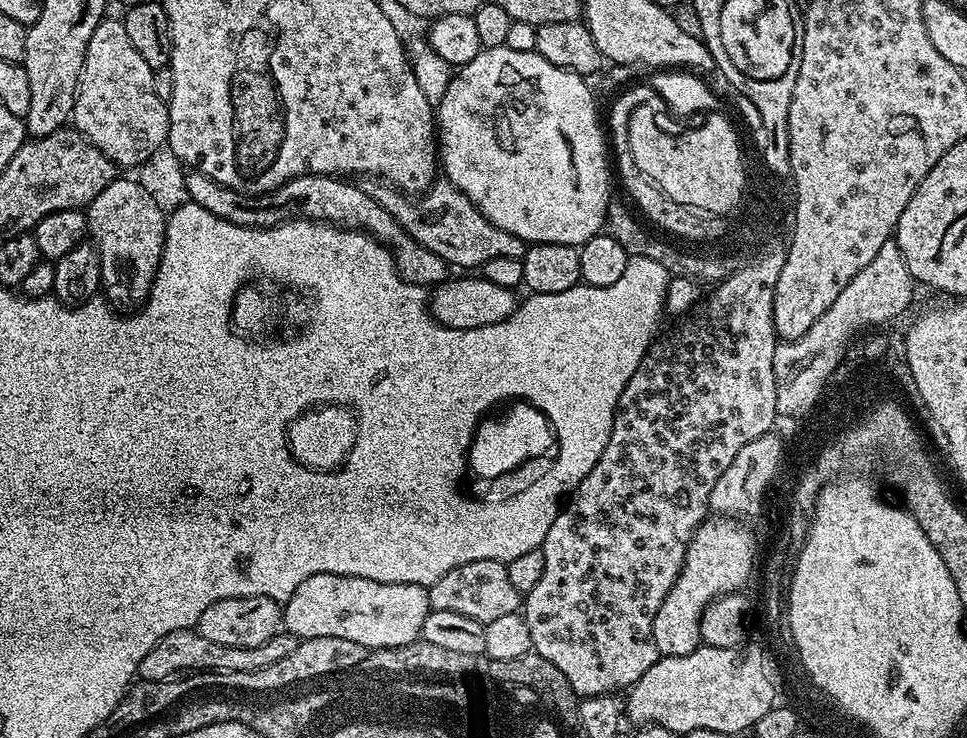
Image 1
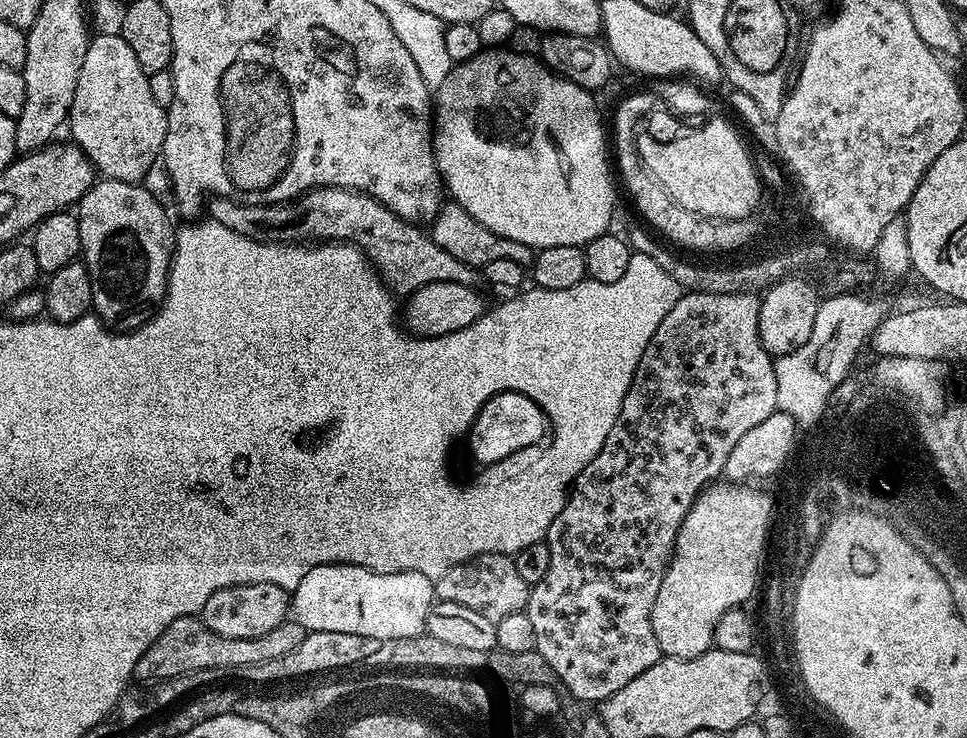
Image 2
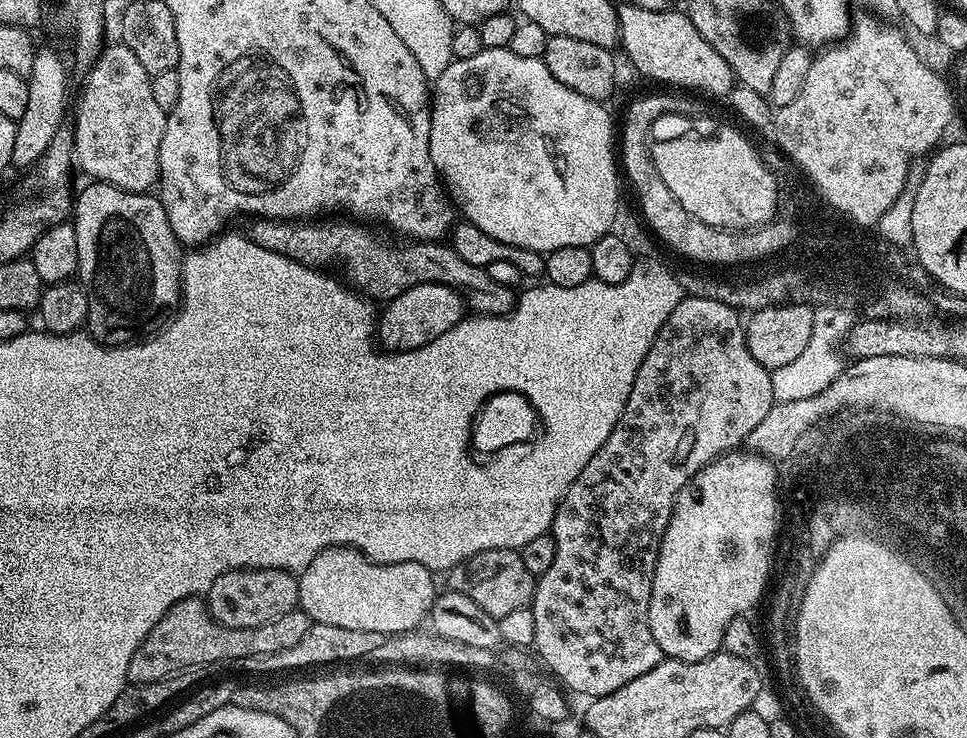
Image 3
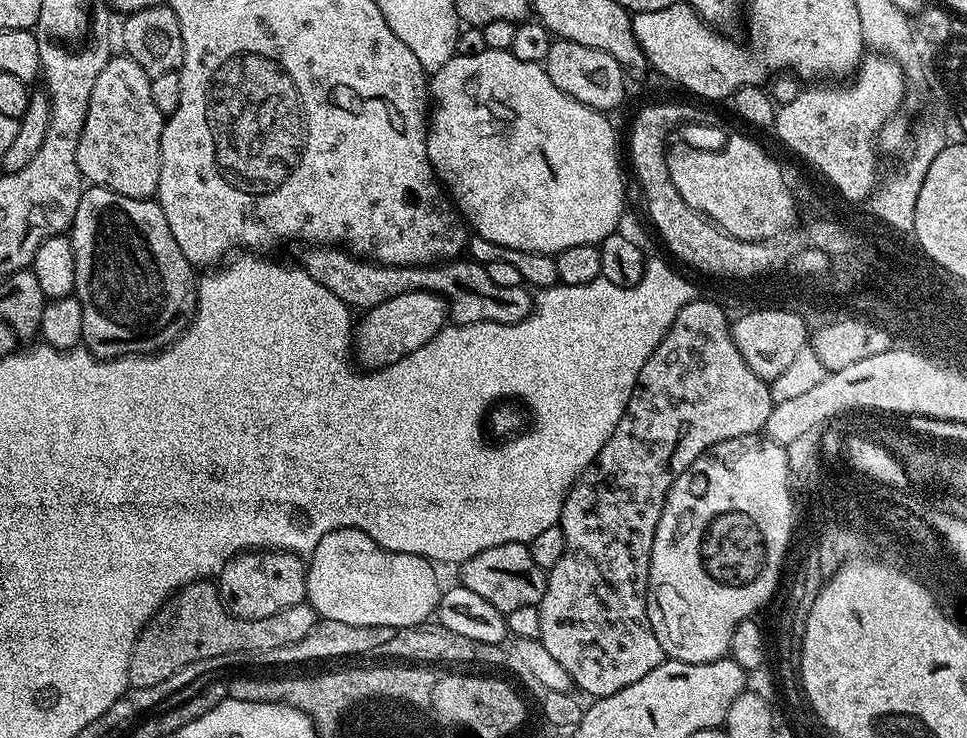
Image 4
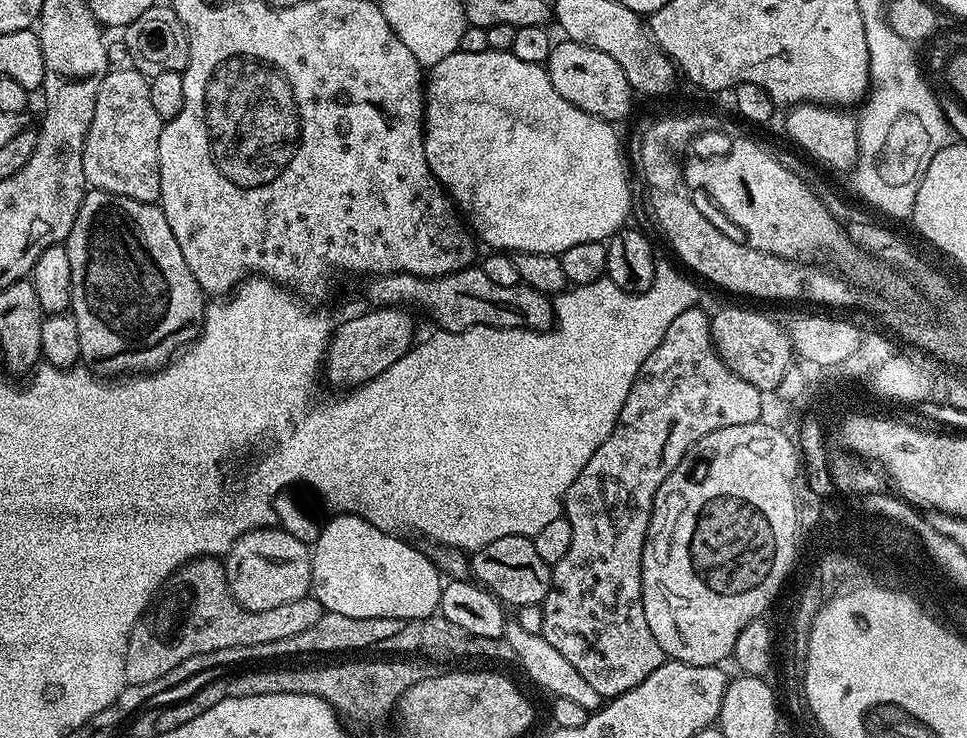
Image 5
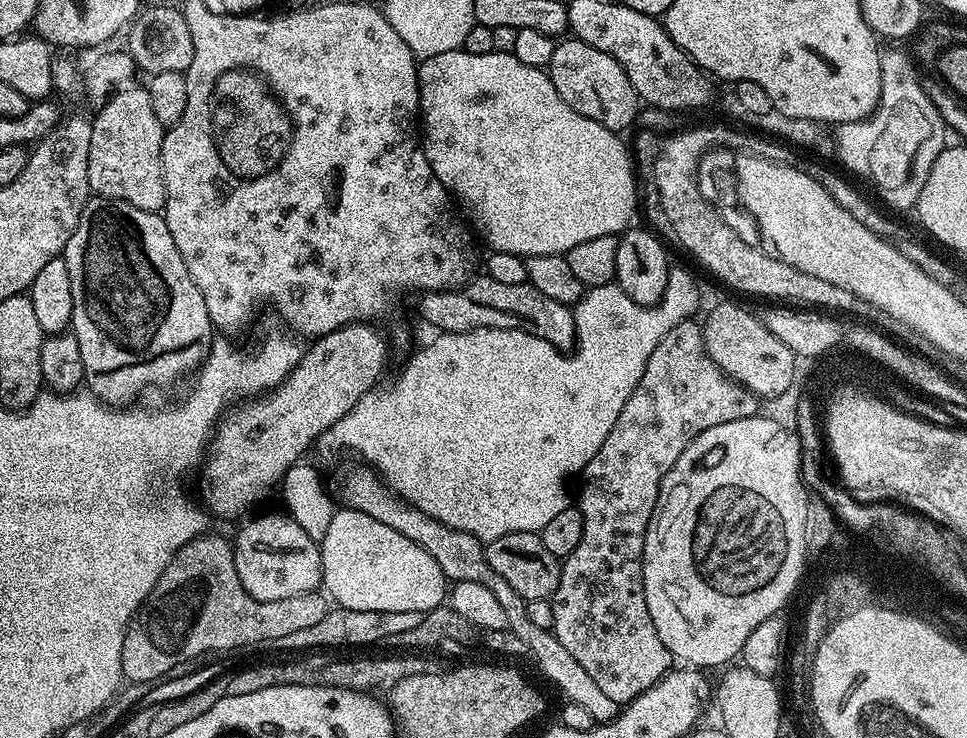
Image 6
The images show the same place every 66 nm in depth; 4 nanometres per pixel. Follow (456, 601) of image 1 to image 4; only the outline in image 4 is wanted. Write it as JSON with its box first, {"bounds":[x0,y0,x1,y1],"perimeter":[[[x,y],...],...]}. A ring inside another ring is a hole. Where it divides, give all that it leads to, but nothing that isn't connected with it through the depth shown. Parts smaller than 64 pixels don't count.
{"bounds":[459,542,548,613],"perimeter":[[[506,542],[502,546],[490,546],[490,550],[482,550],[482,554],[474,554],[474,558],[459,565],[459,583],[466,590],[474,590],[481,598],[486,598],[490,606],[502,613],[519,610],[521,606],[539,605],[548,581],[546,570],[530,558],[527,544]]]}

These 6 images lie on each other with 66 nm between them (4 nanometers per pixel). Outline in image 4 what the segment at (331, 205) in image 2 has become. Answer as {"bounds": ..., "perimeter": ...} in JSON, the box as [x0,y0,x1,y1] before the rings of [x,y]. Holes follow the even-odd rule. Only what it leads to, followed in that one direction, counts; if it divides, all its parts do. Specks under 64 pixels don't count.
{"bounds":[298,246,534,324],"perimeter":[[[308,246],[298,260],[330,294],[334,294],[353,310],[367,310],[386,302],[386,298],[398,298],[398,294],[433,292],[448,301],[451,319],[457,324],[474,322],[498,322],[513,324],[522,322],[531,314],[534,296],[524,286],[497,286],[486,274],[484,265],[471,258],[445,260],[438,264],[400,266],[382,264],[367,258],[357,258],[340,246]]]}

